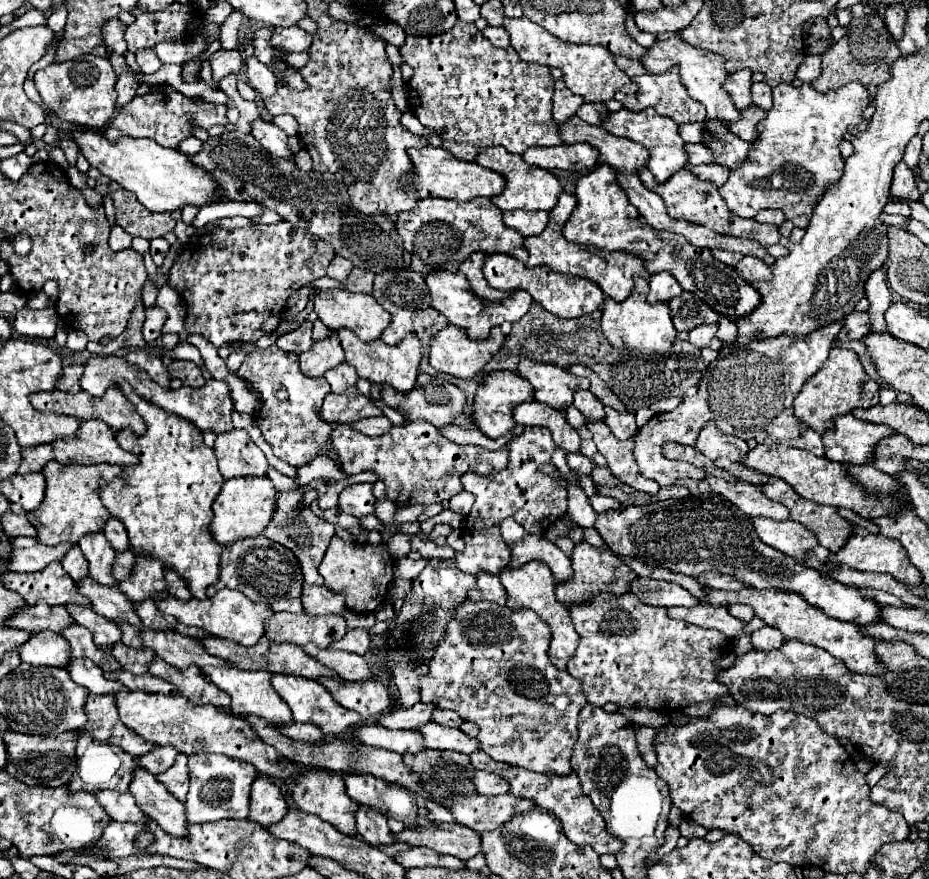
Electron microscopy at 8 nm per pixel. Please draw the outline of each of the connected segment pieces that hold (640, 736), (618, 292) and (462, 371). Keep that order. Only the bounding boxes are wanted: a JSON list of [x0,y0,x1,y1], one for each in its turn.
[[637,728,657,768],[525,194,649,302],[429,326,507,378]]

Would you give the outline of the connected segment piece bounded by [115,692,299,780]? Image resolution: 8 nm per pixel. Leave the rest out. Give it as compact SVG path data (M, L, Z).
M121 692L115 696L121 722L137 732L147 742L155 742L159 746L175 746L183 754L225 754L229 758L237 758L249 762L257 768L261 776L287 780L297 774L297 764L277 756L277 750L265 744L259 734L249 728L245 718L227 714L217 706L195 706L189 704L181 694L165 696L165 694L147 694L147 692Z

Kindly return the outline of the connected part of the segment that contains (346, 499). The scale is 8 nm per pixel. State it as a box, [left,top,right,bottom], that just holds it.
[339,484,375,516]

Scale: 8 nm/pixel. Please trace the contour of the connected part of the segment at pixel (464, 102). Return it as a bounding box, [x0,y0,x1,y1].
[401,22,563,162]

